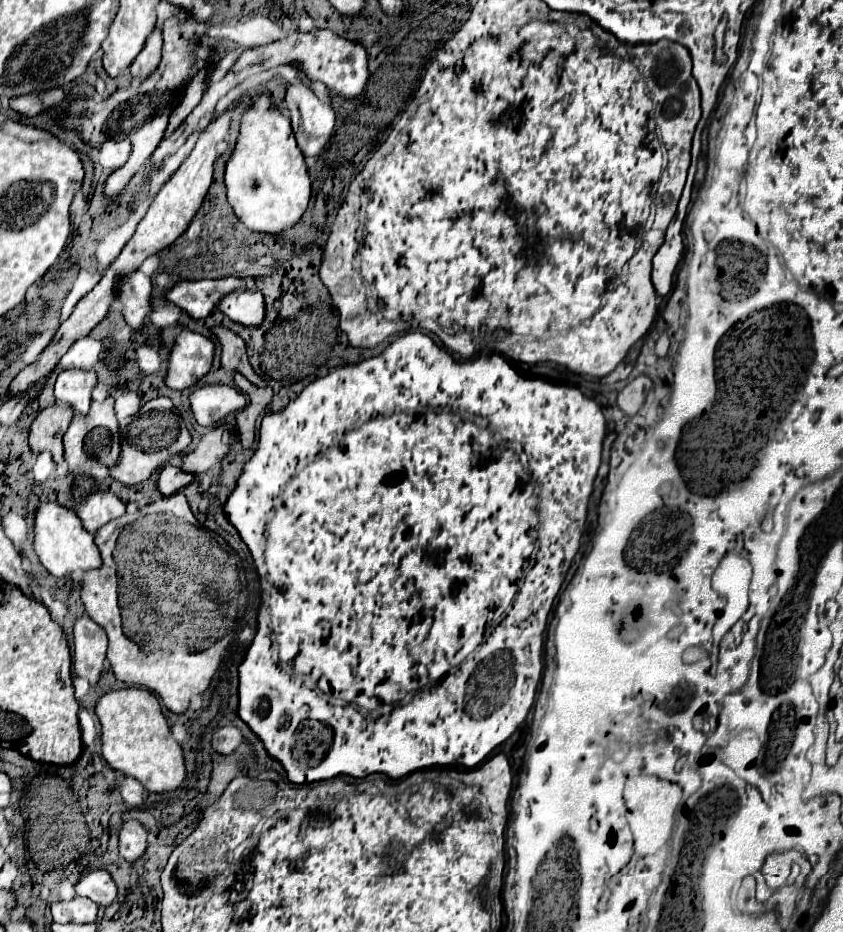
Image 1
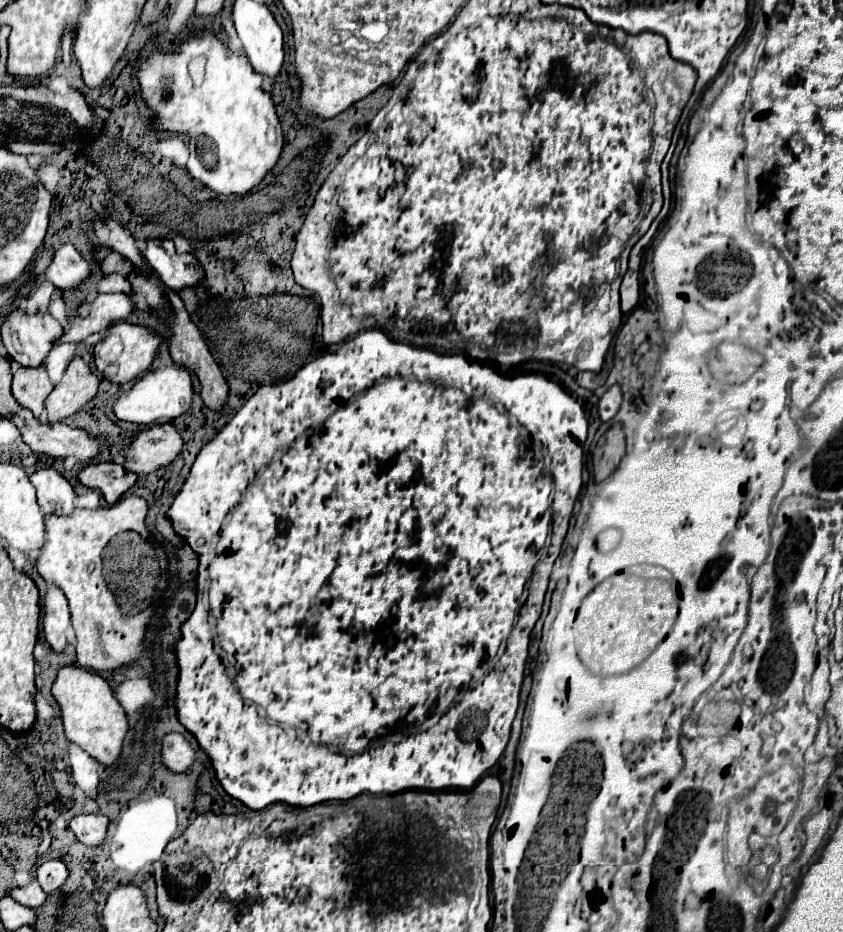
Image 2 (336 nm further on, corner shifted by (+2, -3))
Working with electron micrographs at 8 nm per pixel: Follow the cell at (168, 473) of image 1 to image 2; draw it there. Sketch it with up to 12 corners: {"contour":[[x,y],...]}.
{"contour":[[91,463],[77,473],[85,487],[113,503],[137,475],[117,463]]}

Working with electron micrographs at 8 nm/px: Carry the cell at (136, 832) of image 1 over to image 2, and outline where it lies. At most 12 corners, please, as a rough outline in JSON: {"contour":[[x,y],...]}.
{"contour":[[75,815],[69,829],[89,847],[103,843],[105,815]]}

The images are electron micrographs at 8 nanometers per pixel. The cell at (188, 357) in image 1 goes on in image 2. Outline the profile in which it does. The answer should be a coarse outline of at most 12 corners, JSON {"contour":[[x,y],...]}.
{"contour":[[111,325],[93,347],[111,383],[145,373],[161,337],[147,327]]}

